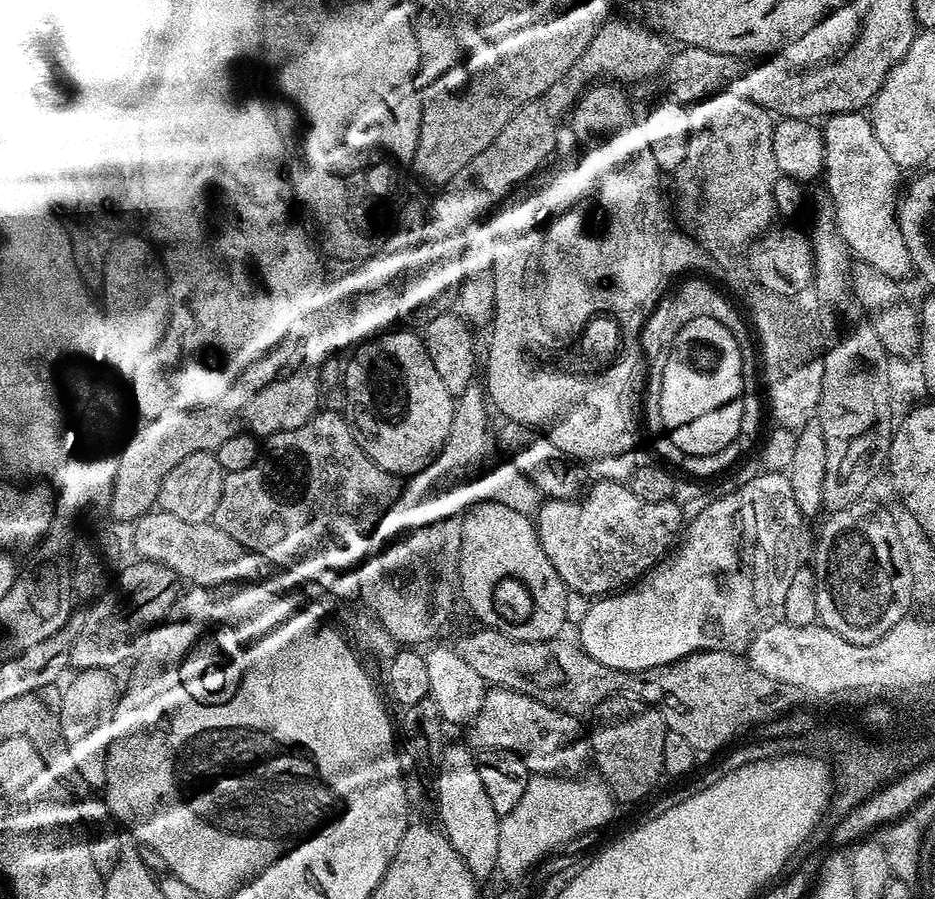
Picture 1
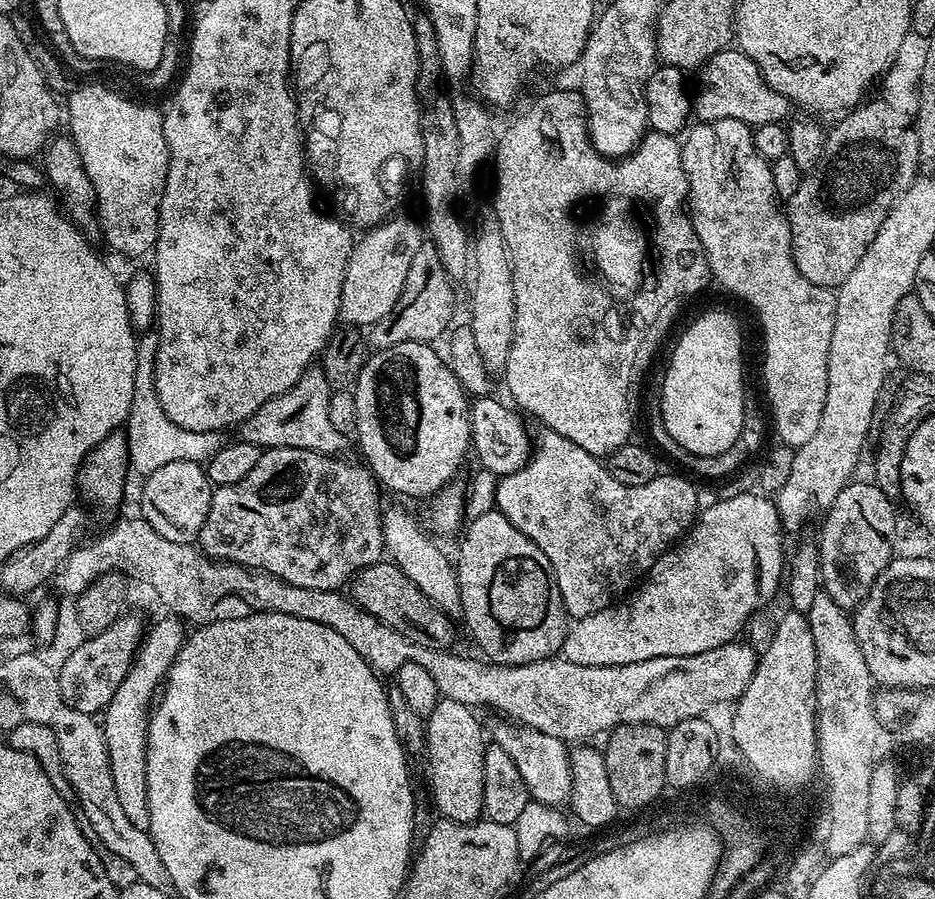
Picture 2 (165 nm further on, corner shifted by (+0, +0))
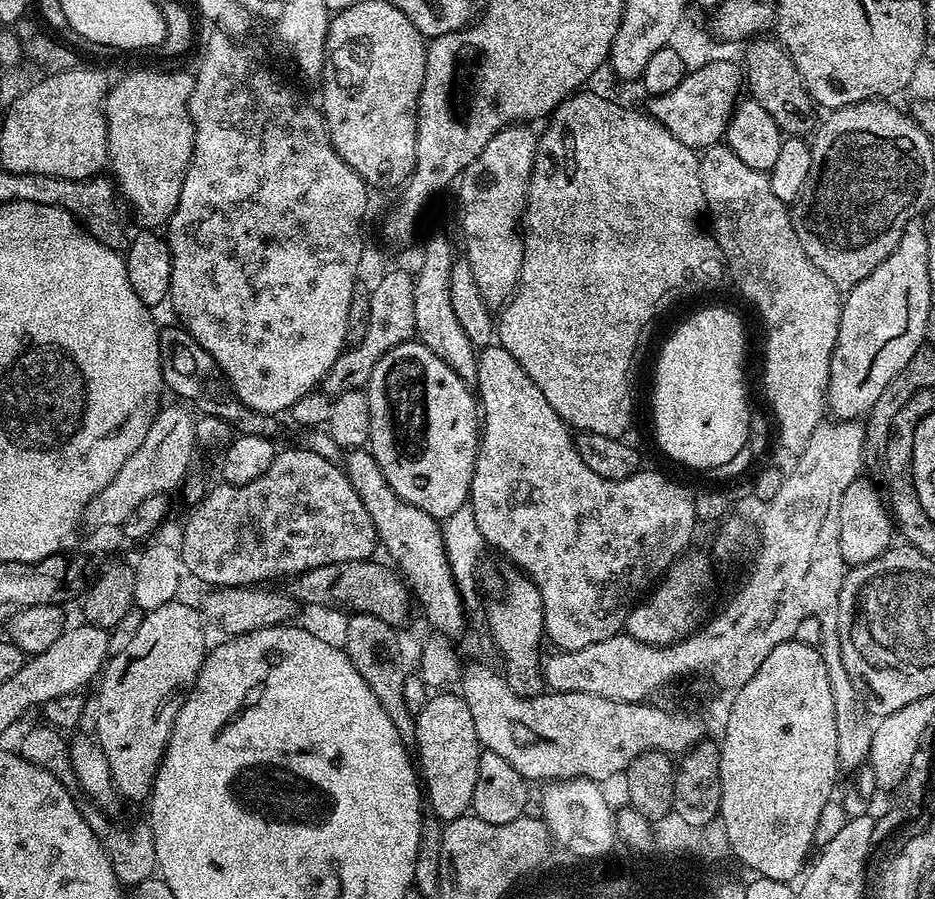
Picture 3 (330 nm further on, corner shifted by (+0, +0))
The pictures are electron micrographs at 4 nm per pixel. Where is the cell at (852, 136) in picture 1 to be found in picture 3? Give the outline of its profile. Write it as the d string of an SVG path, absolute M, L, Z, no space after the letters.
M735 59L712 61L701 68L685 71L682 82L678 82L678 86L674 86L674 90L666 90L666 94L648 96L646 112L659 124L666 126L666 130L670 130L670 134L674 134L674 138L678 138L678 142L682 142L682 146L690 146L694 150L712 148L725 139L732 111L735 110L742 96L740 88L742 92L742 68Z

